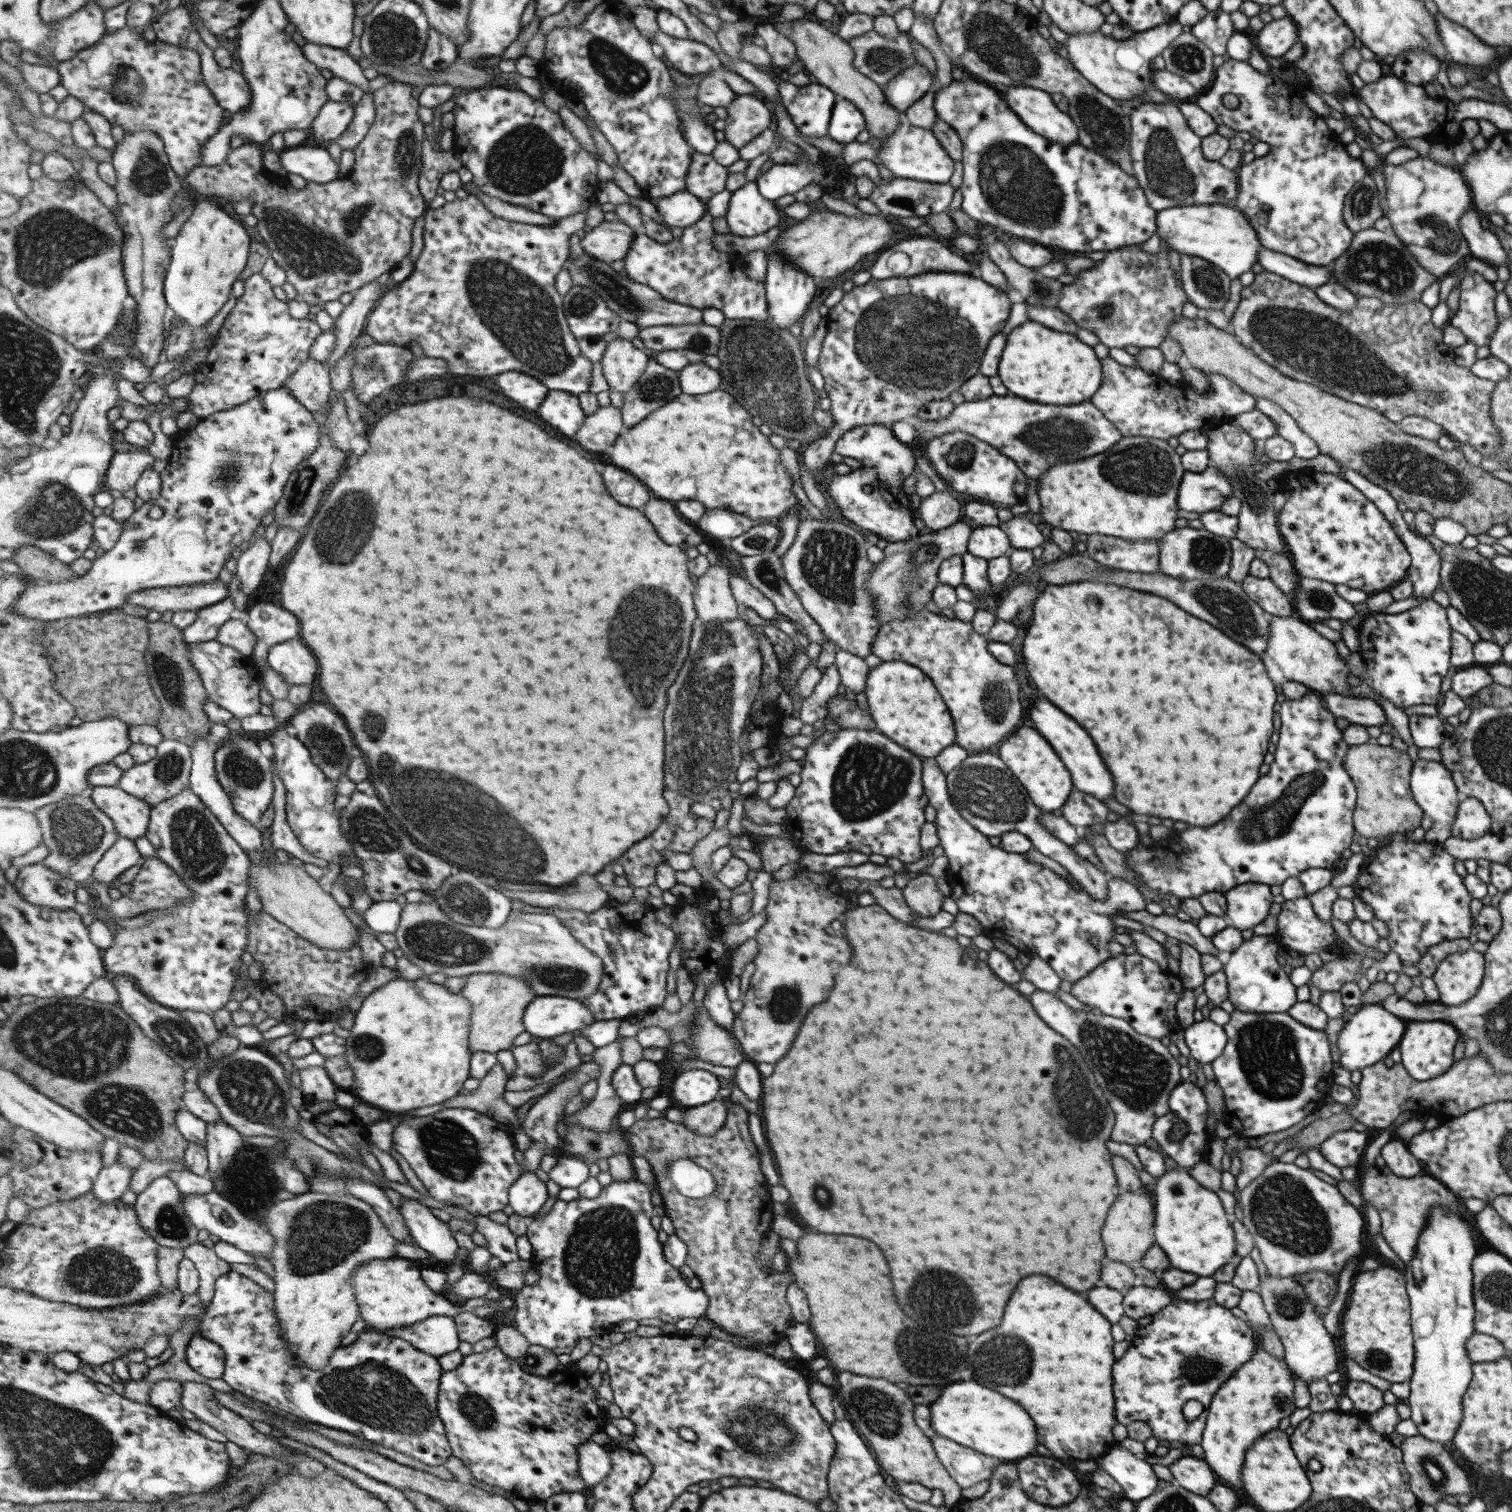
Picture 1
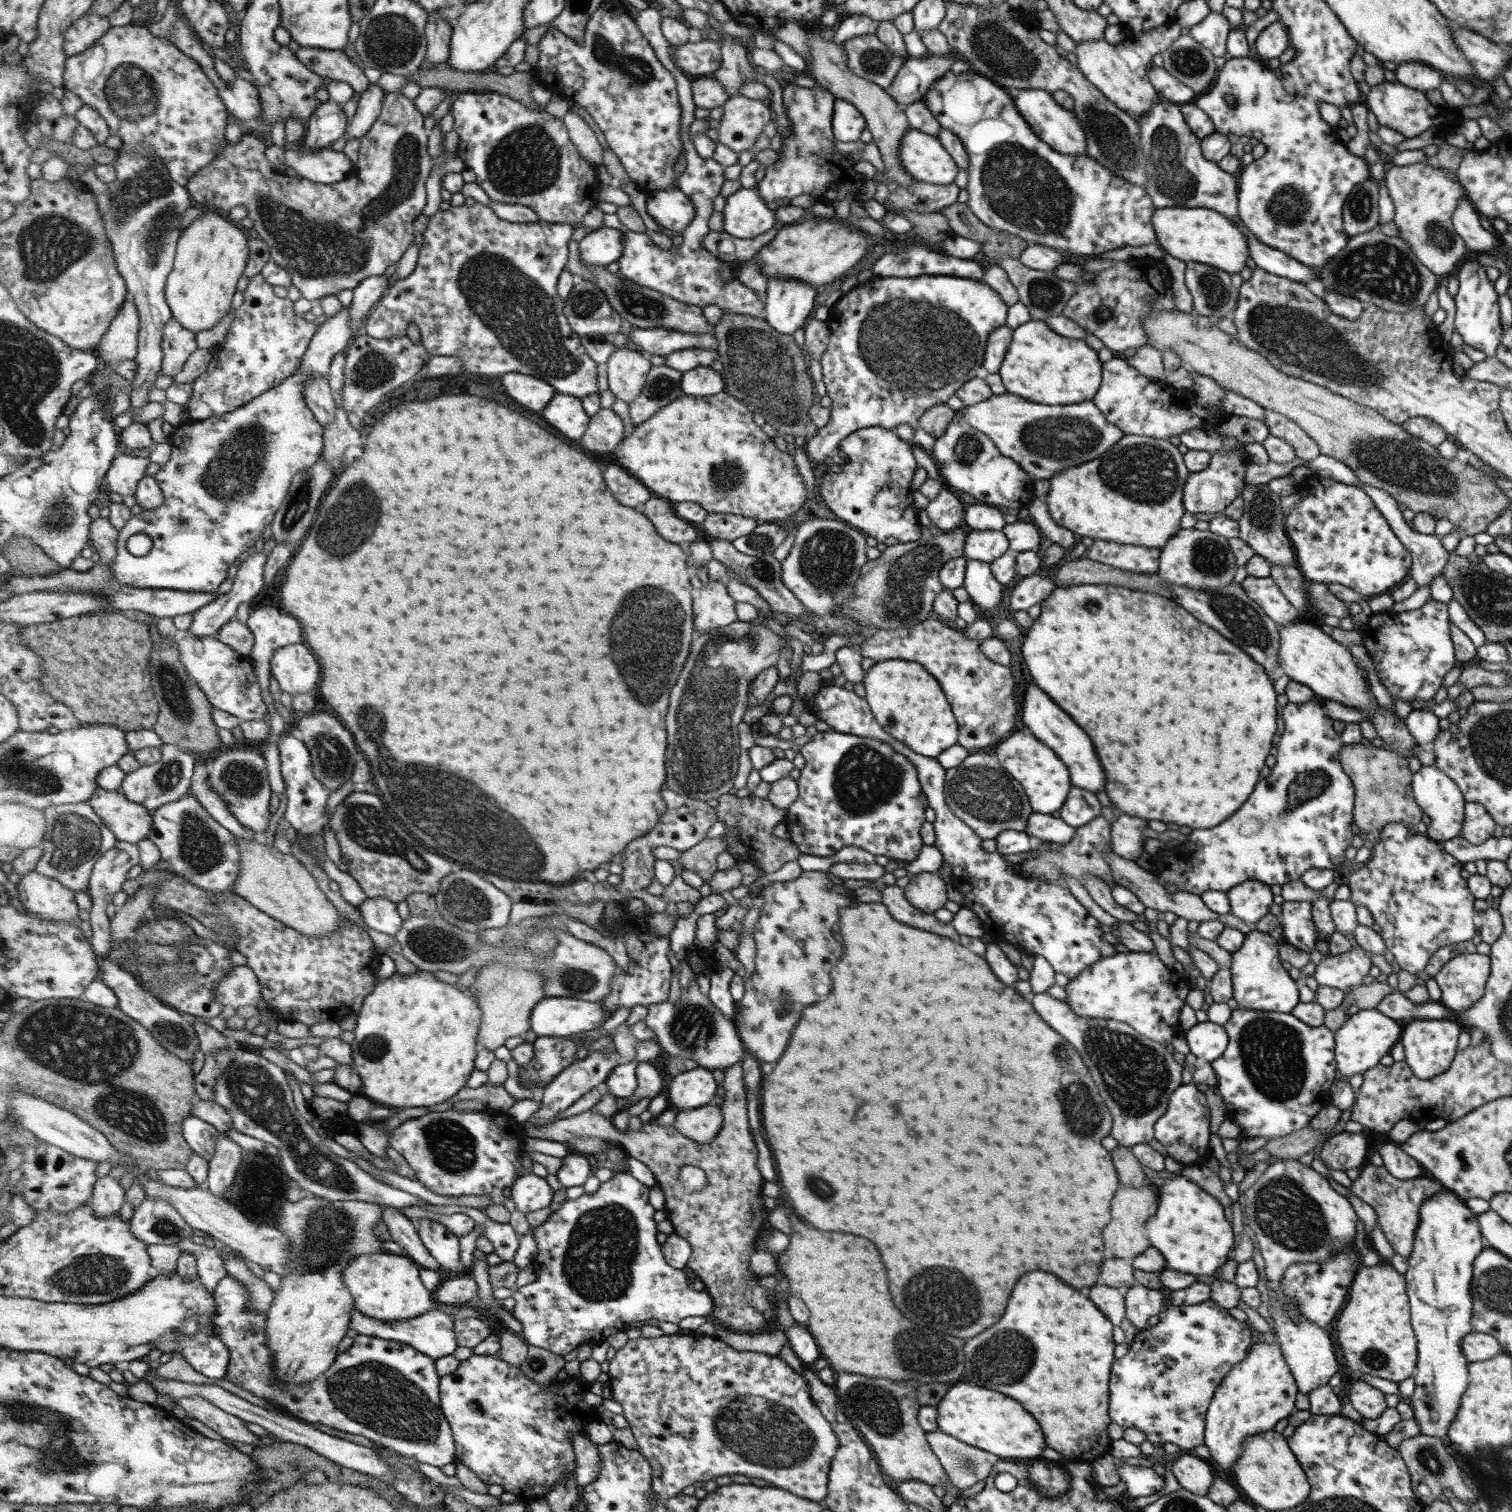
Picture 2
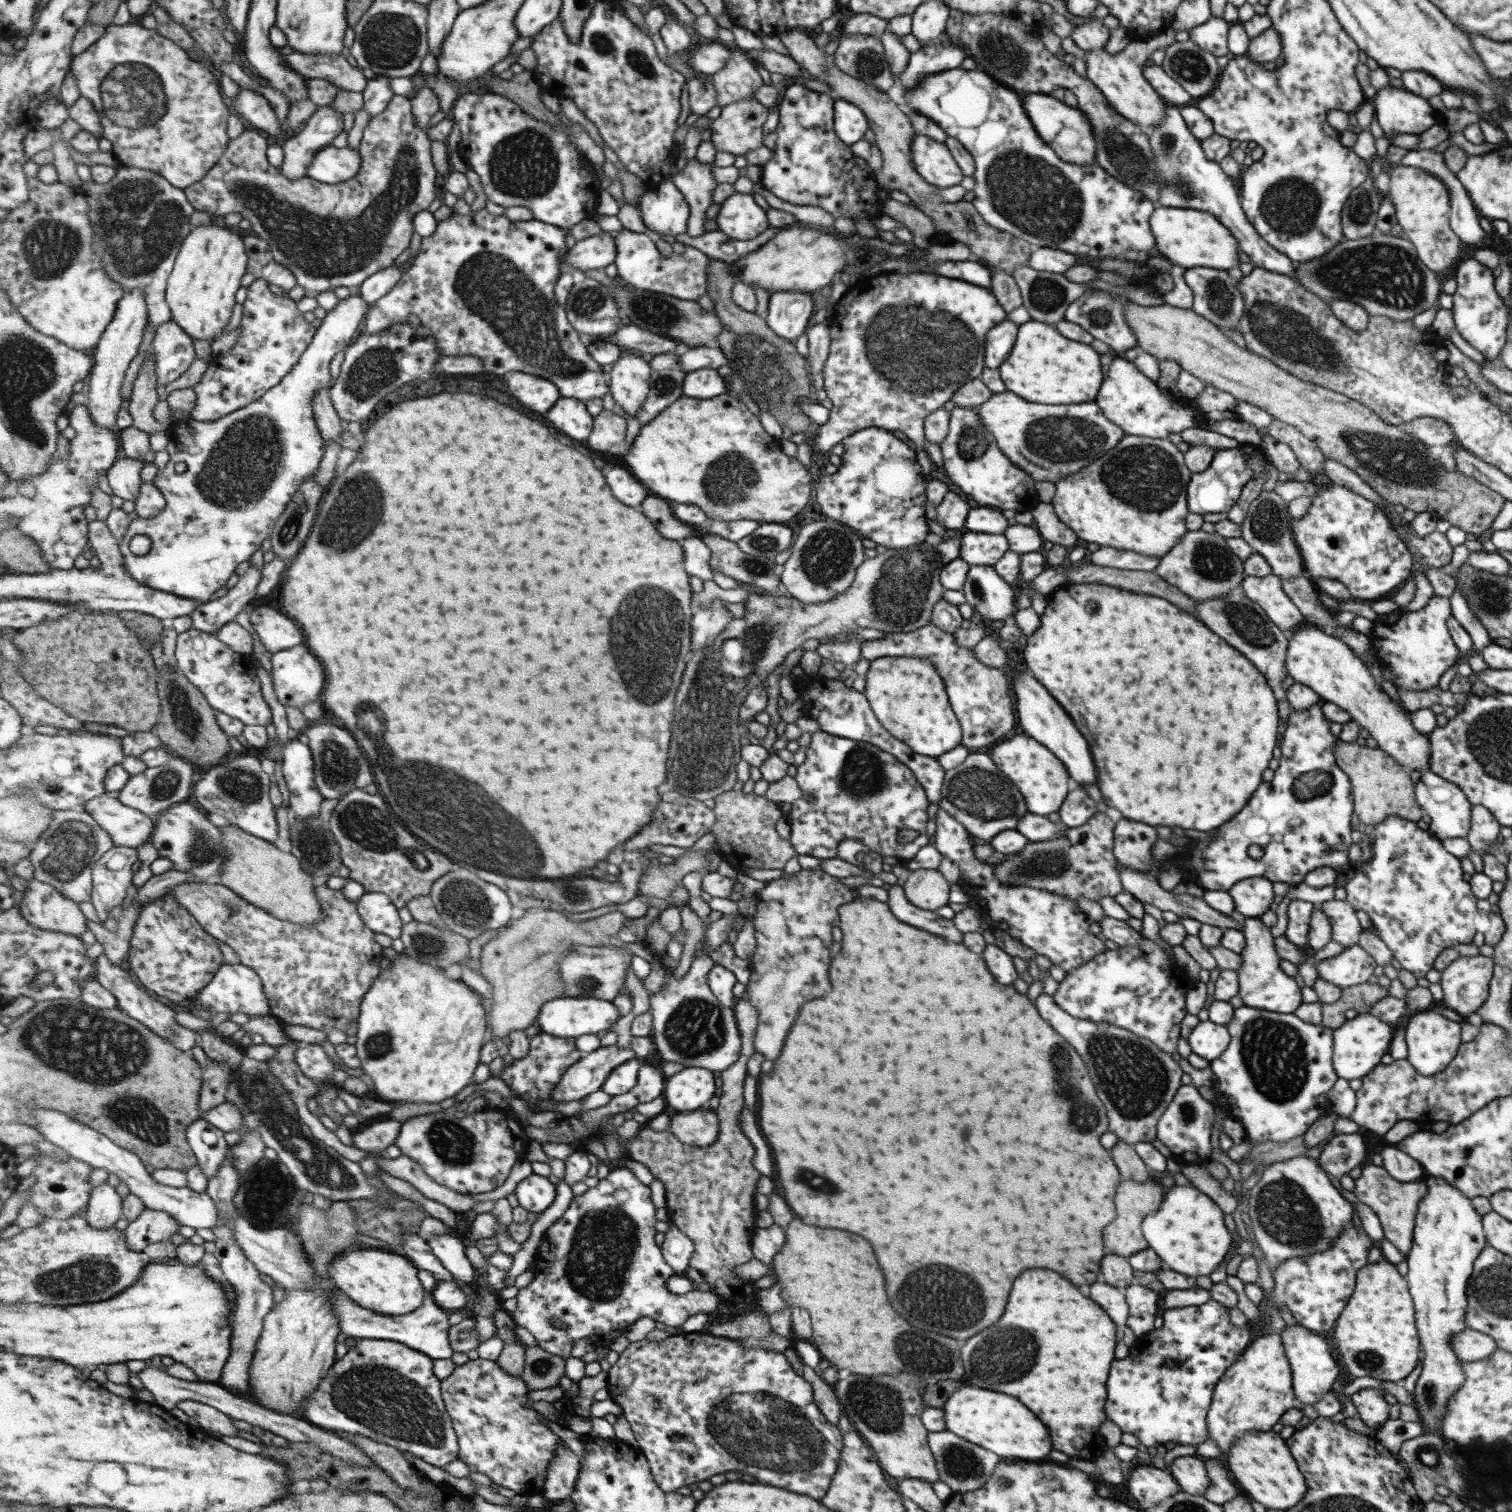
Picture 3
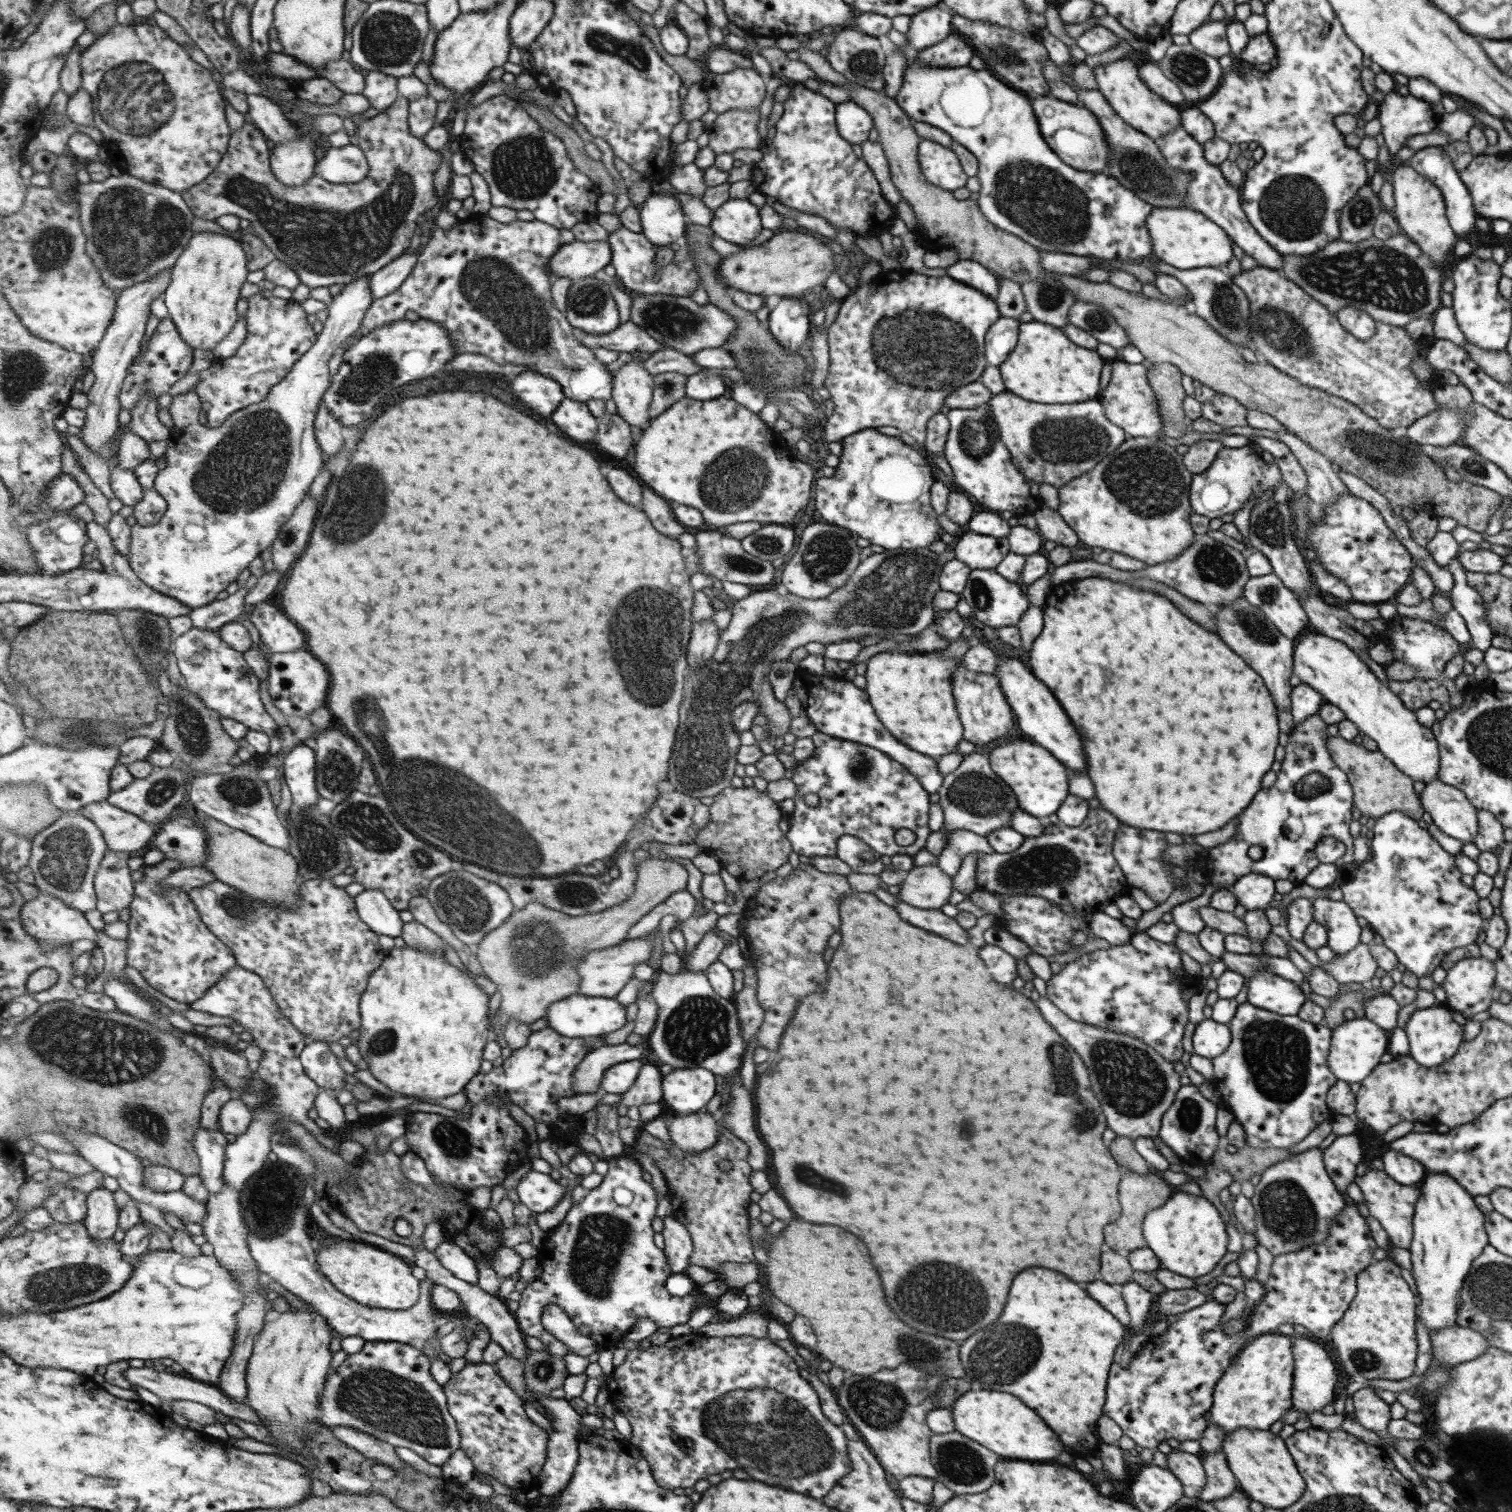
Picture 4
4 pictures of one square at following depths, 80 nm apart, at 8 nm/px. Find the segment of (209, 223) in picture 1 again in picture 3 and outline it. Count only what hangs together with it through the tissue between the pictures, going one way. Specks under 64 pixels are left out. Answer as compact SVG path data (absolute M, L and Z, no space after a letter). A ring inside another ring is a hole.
M215 224L194 228L183 241L174 270L168 280L166 300L171 307L173 320L194 340L216 339L227 328L235 310L237 293L242 287L243 278L248 273L247 260L250 258L247 258L245 252L247 252L245 241L241 240L239 234Z

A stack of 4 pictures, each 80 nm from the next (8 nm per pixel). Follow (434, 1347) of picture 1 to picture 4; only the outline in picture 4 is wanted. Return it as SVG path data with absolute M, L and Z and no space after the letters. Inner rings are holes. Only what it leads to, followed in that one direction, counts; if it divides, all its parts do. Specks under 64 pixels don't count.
M306 1183L305 1190L303 1190L303 1204L293 1212L291 1226L283 1234L276 1238L259 1238L254 1234L248 1234L249 1250L251 1250L251 1256L256 1260L261 1274L269 1275L299 1299L312 1304L314 1309L318 1309L323 1316L326 1316L332 1328L342 1337L360 1336L365 1341L402 1342L405 1344L422 1340L423 1346L435 1344L439 1351L439 1358L449 1363L451 1358L439 1349L439 1338L437 1338L437 1330L445 1324L447 1316L433 1304L431 1291L434 1282L430 1278L426 1276L425 1279L419 1280L421 1294L419 1294L419 1302L413 1308L392 1311L369 1308L369 1306L359 1304L353 1298L343 1294L323 1274L316 1259L309 1232L309 1220L311 1220L309 1209L315 1194L311 1183Z

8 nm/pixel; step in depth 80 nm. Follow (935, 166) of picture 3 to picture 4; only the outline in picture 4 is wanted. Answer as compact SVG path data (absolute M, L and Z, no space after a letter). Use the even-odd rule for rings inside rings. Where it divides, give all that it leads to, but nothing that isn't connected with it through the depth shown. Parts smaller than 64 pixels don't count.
M920 139L917 145L917 164L927 182L945 191L954 191L965 185L967 176L949 148L930 140Z

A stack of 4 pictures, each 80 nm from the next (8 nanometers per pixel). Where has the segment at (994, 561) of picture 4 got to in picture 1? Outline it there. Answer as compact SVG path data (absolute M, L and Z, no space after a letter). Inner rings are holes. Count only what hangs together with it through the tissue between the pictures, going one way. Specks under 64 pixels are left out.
M998 526L975 527L966 544L966 552L983 560L1003 556L1010 549L1006 534Z

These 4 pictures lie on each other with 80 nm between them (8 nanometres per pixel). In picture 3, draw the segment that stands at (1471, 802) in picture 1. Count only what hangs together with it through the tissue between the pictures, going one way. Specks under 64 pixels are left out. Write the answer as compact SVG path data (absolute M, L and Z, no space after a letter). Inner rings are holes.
M1471 805L1470 827L1465 838L1472 850L1486 850L1490 844L1500 840L1499 829L1500 824L1484 806Z

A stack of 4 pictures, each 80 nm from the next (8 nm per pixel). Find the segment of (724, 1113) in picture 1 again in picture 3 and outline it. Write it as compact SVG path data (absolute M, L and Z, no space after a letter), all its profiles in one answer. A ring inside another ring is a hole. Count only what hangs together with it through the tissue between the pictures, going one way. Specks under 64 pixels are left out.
M704 1107L699 1111L677 1112L671 1119L669 1130L684 1144L705 1148L718 1142L720 1123L717 1112Z

